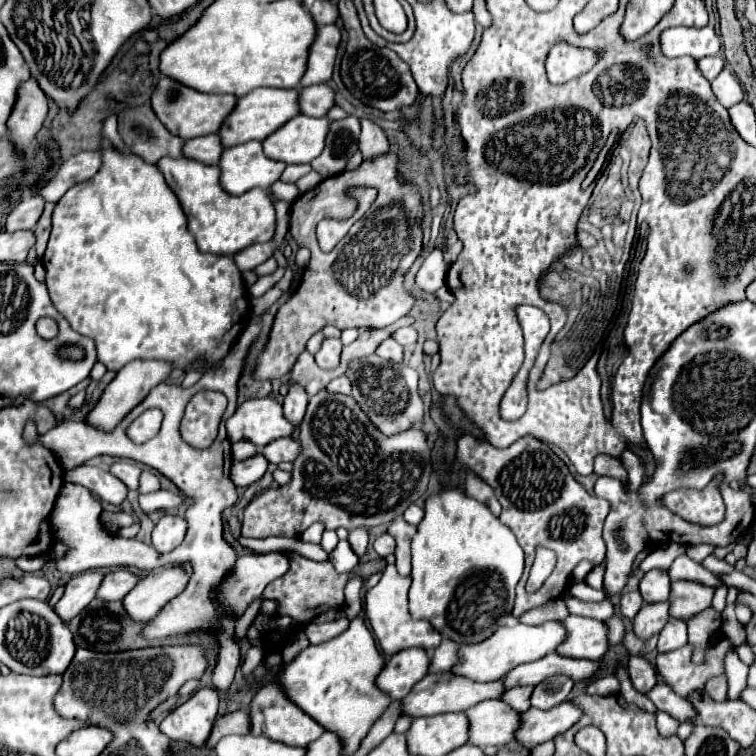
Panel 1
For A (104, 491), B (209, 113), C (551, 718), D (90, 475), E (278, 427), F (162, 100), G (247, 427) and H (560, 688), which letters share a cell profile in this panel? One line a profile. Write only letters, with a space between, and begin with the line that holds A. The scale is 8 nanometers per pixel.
A D
B F
C
E G
H

